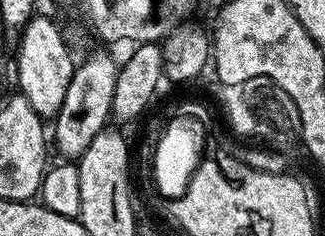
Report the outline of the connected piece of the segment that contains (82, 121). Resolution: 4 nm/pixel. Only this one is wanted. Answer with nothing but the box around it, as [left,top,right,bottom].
[53,53,120,159]

